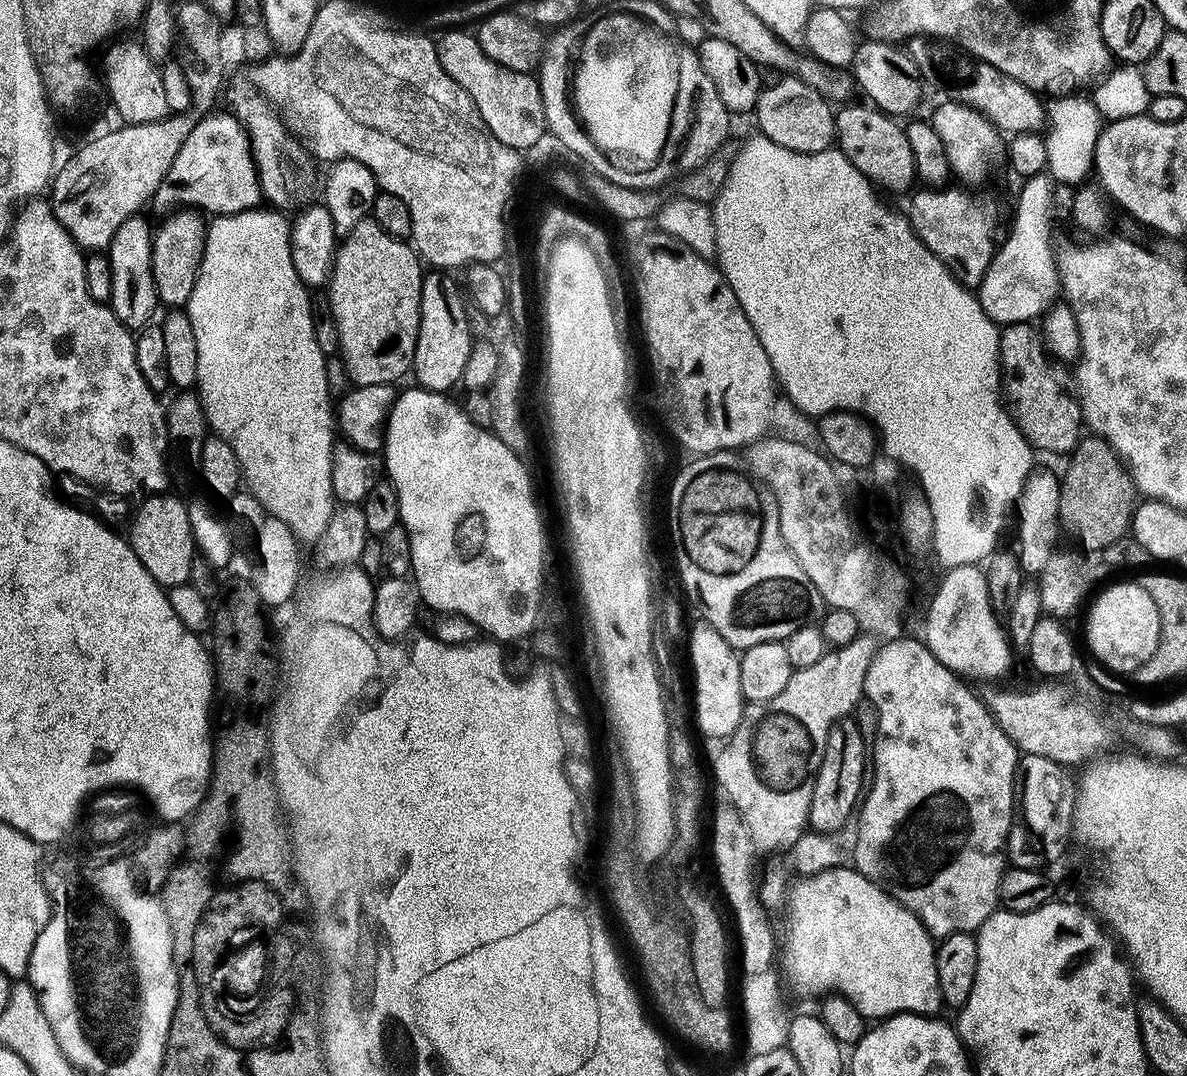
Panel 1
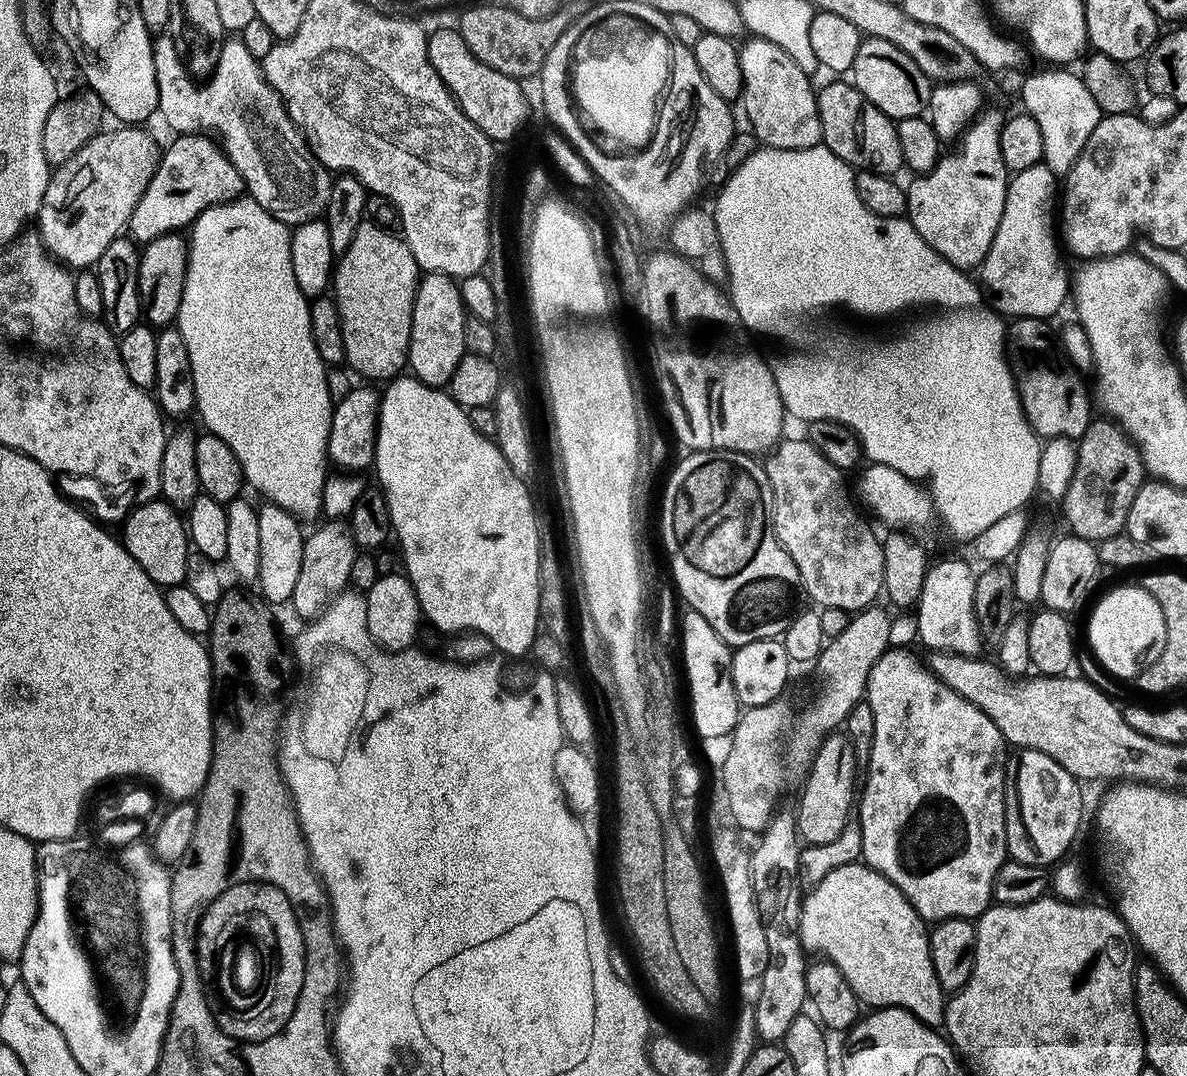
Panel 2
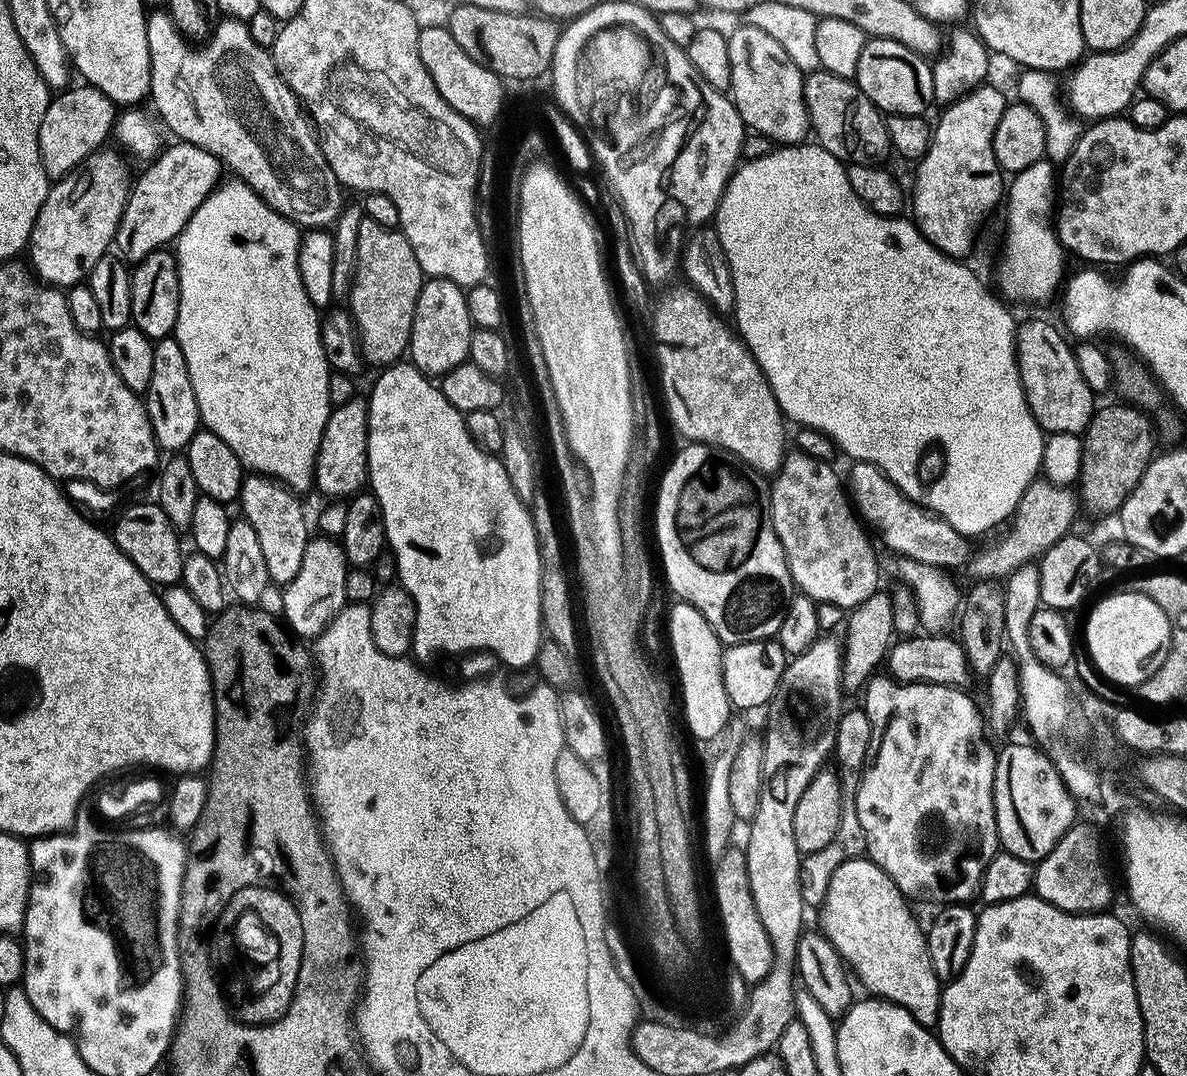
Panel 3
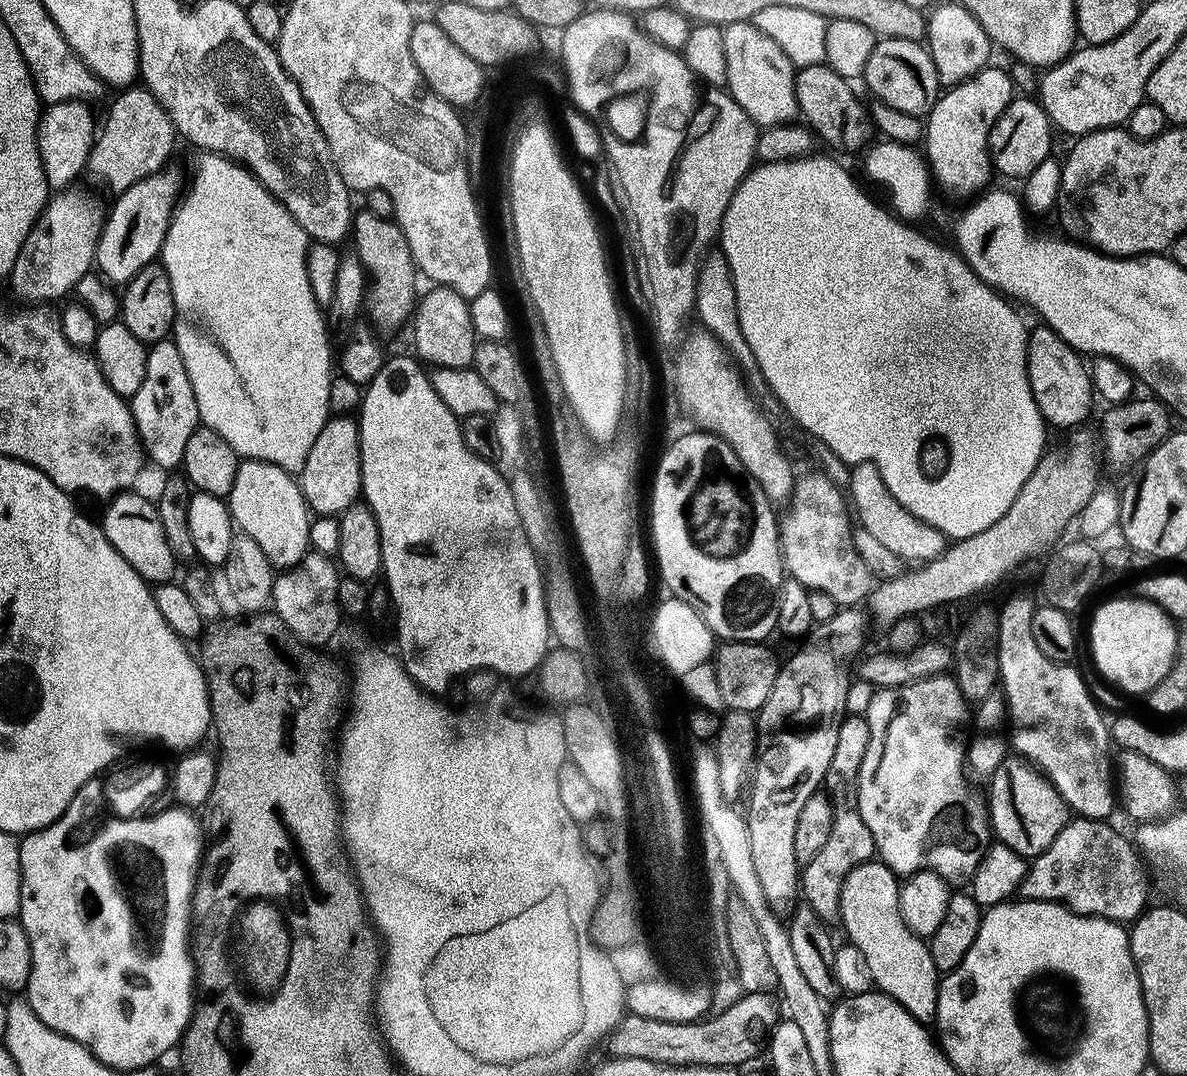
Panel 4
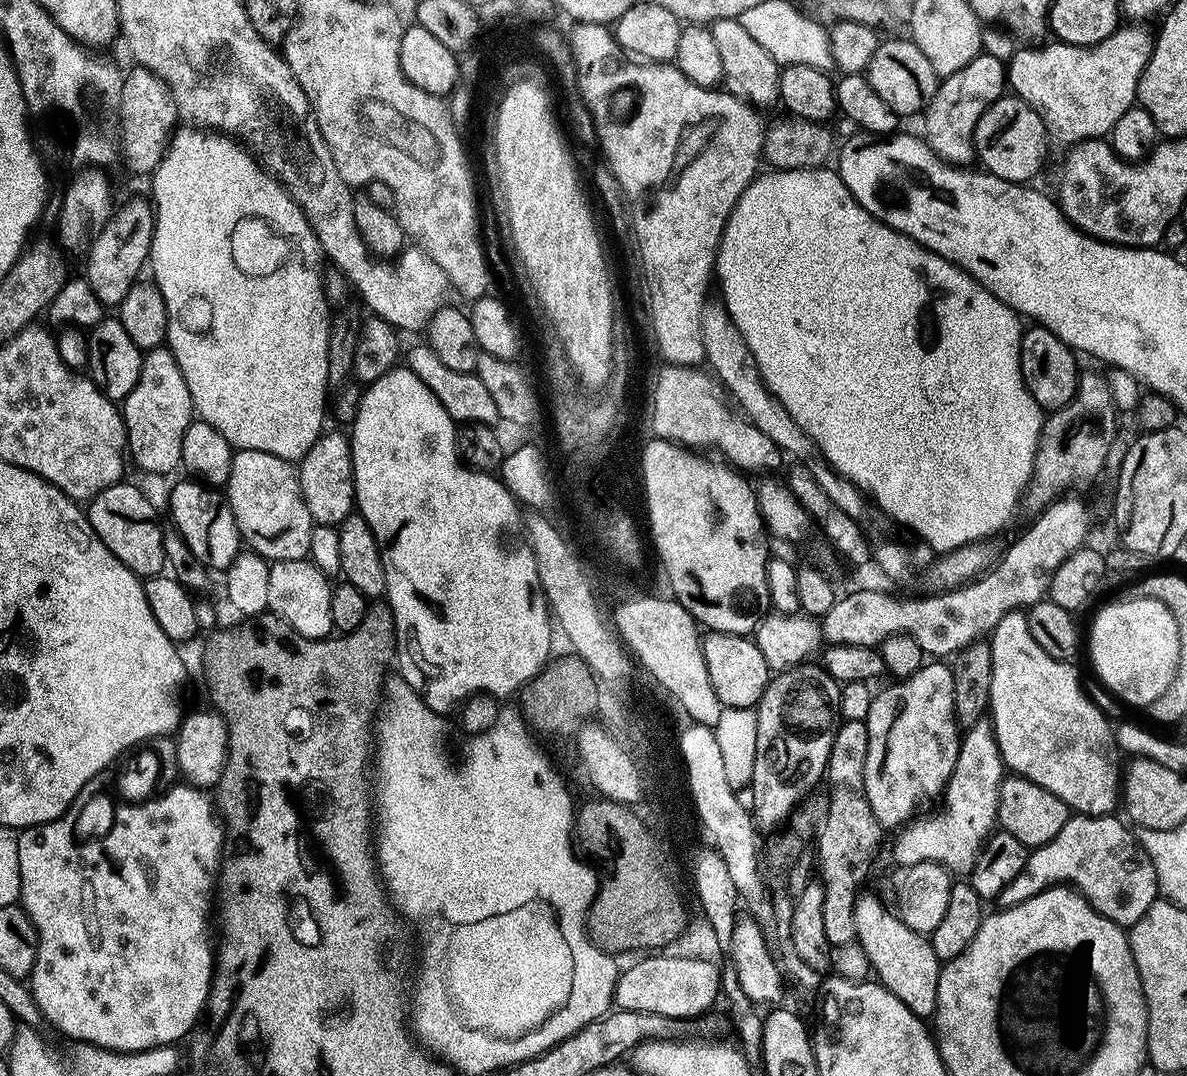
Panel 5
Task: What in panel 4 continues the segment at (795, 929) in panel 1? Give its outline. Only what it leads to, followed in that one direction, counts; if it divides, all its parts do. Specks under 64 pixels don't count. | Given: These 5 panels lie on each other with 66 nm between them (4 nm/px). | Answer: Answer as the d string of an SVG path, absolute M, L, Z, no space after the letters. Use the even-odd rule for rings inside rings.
M879 859L854 866L841 882L839 923L860 951L877 989L901 1004L913 1018L932 1022L936 1018L938 973L927 943L907 928L899 912L901 881Z

